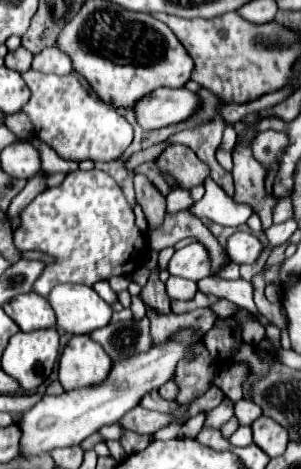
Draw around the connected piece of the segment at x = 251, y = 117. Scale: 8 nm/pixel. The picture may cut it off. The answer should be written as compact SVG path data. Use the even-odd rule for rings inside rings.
M246 113L240 119L244 129L238 133L238 147L234 149L232 175L236 185L234 201L252 205L254 213L258 213L262 219L262 229L268 229L272 225L272 209L276 205L276 199L266 197L266 191L264 191L266 169L252 155L252 139L258 135L256 125L260 119L262 119L260 113Z

